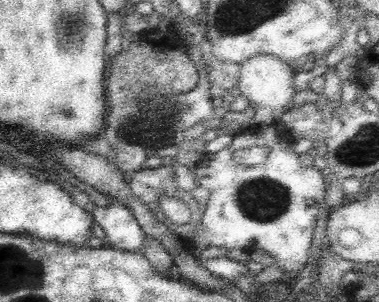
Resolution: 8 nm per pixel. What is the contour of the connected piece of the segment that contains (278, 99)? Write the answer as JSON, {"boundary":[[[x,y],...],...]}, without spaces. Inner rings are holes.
{"boundary":[[[258,54],[240,66],[238,87],[254,107],[279,109],[295,95],[295,72],[279,57]]]}

